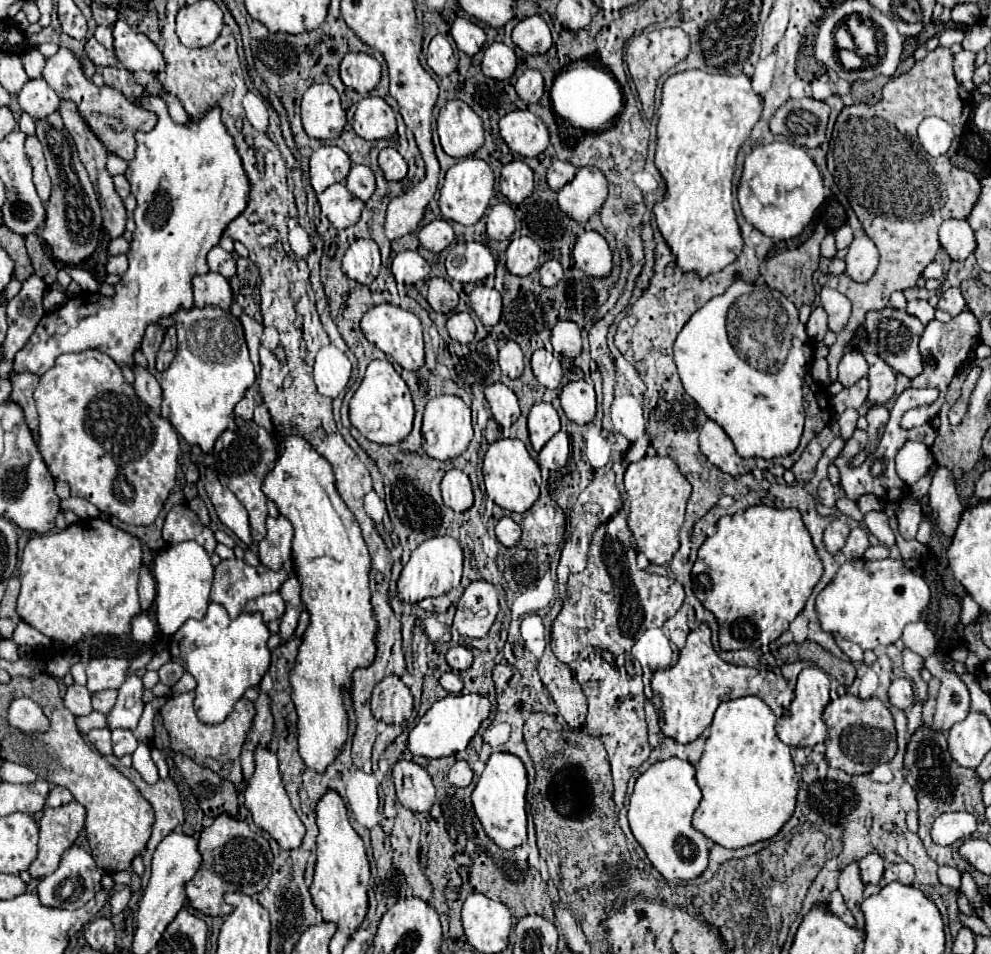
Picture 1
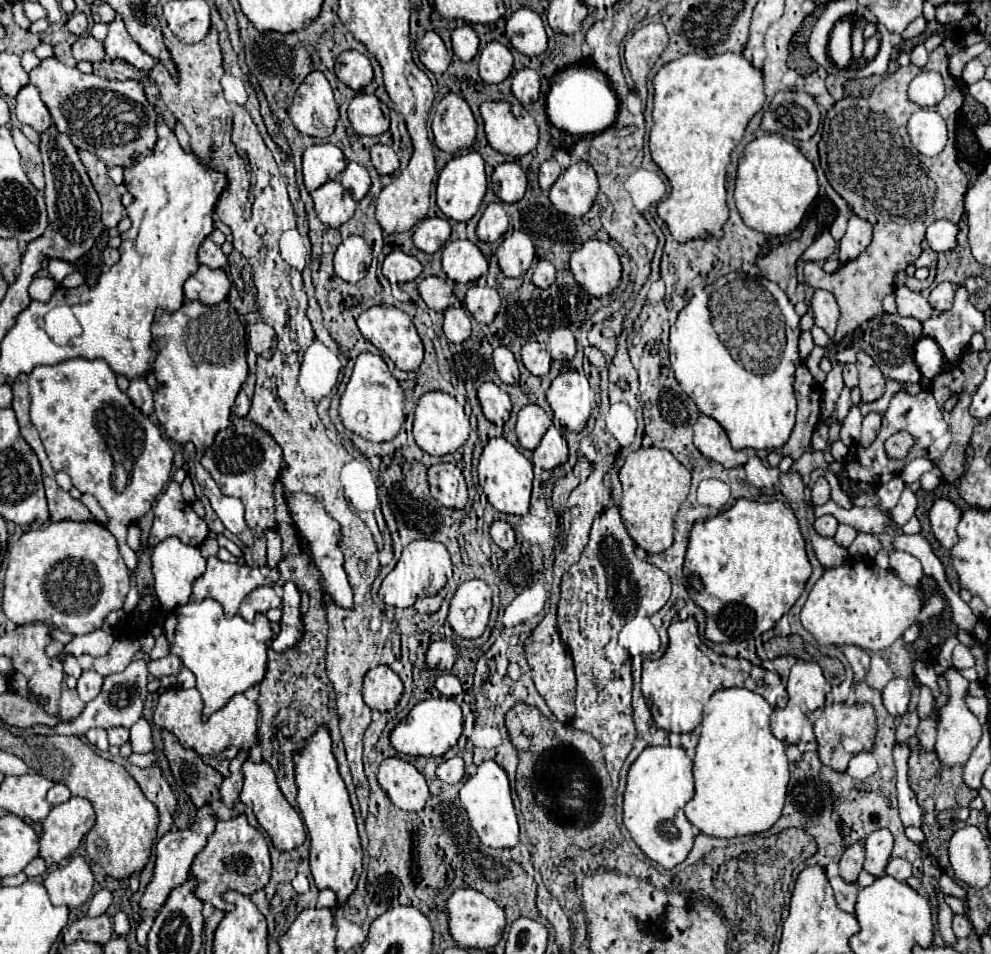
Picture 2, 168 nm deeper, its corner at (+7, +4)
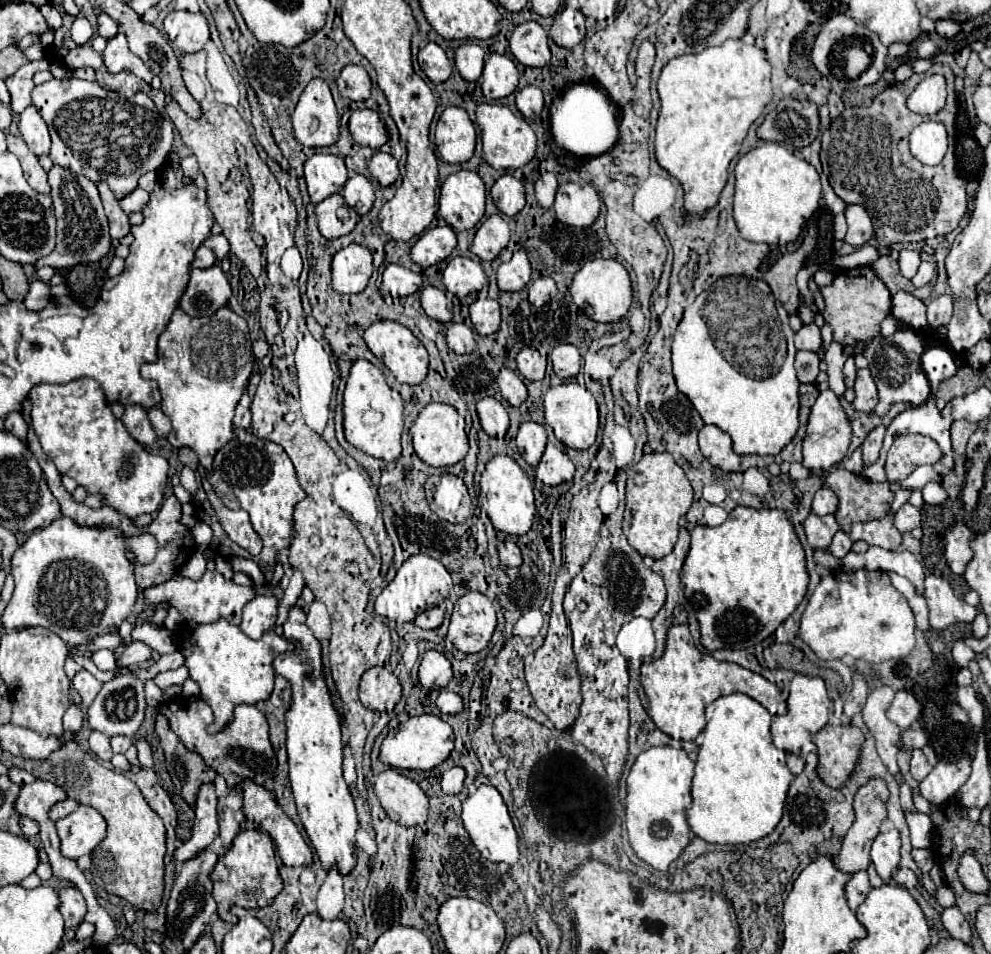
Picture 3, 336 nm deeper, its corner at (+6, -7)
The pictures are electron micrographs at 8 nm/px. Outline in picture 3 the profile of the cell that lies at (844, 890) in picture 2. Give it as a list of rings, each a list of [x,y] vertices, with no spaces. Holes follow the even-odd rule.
[[[856,872],[848,884],[846,884],[846,900],[850,910],[856,910],[868,896],[870,884],[868,884],[868,874],[866,872]]]

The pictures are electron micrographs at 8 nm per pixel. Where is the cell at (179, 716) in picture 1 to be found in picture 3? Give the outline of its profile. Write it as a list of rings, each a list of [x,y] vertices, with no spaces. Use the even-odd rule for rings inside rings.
[[[186,698],[168,700],[160,706],[160,712],[168,718],[170,728],[180,738],[180,742],[188,750],[200,754],[204,758],[206,766],[216,770],[216,774],[220,774],[226,780],[228,788],[234,788],[236,784],[240,784],[246,778],[254,780],[256,784],[266,784],[266,780],[274,778],[276,756],[274,756],[274,750],[268,740],[268,722],[256,706],[250,706],[250,704],[236,706],[232,722],[228,722],[228,726],[224,726],[224,730],[220,730],[212,736],[206,732],[206,726],[212,722],[212,710],[200,698],[198,700],[186,700]]]

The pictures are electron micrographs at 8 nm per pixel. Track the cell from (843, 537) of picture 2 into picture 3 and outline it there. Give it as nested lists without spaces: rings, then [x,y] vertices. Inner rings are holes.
[[[838,530],[828,550],[830,550],[830,554],[832,554],[834,558],[844,558],[844,554],[848,554],[848,552],[850,552],[850,548],[852,548],[852,540],[848,538],[848,534],[846,534],[846,532]]]

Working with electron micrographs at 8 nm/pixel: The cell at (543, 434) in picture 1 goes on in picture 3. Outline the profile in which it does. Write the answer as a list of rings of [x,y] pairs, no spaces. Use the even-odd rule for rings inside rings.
[[[536,422],[520,424],[516,444],[518,444],[518,452],[522,454],[522,458],[530,466],[536,466],[542,458],[544,446],[546,446],[546,428]]]

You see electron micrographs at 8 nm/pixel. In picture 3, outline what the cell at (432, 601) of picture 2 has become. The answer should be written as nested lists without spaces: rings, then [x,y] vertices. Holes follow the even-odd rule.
[[[436,606],[436,608],[430,608],[422,614],[418,614],[414,624],[420,628],[438,628],[442,624],[442,620],[444,620],[444,610],[440,606]]]

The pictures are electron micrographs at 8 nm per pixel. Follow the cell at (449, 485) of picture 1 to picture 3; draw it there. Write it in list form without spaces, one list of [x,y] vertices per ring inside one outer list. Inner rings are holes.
[[[434,474],[424,484],[430,508],[452,524],[462,524],[472,516],[472,502],[462,478],[454,474]]]

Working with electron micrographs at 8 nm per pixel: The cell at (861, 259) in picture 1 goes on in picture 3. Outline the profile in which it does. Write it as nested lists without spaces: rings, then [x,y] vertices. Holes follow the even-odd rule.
[[[858,204],[848,206],[846,220],[848,220],[848,234],[844,240],[852,246],[868,244],[868,240],[874,236],[874,228],[872,228],[872,220],[868,212],[864,210],[864,206],[858,206]]]

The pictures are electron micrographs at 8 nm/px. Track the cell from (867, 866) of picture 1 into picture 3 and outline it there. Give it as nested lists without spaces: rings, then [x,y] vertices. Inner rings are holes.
[[[898,830],[878,834],[872,844],[870,858],[872,858],[872,864],[878,872],[878,876],[884,882],[888,882],[900,862],[900,834],[898,834]]]

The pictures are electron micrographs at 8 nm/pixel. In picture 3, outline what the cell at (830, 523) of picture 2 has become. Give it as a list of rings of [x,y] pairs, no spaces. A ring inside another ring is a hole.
[[[810,514],[804,522],[804,530],[806,530],[806,538],[808,538],[808,544],[812,546],[812,550],[826,550],[832,542],[834,534],[840,530],[840,526],[832,514],[828,514],[828,516]]]

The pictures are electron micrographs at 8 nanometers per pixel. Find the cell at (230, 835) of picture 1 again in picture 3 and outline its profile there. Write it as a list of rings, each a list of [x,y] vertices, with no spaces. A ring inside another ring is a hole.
[[[244,830],[234,840],[232,846],[218,858],[212,874],[212,896],[218,904],[218,916],[230,924],[234,924],[234,916],[230,916],[230,906],[238,904],[246,910],[258,910],[268,906],[274,896],[282,890],[282,878],[276,866],[276,854],[272,848],[272,840],[262,830]]]

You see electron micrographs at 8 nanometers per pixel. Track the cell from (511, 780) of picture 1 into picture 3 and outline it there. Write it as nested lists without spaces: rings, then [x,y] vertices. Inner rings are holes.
[[[482,784],[472,796],[468,796],[462,802],[462,820],[464,820],[464,828],[470,834],[474,846],[480,850],[480,854],[486,860],[506,862],[510,866],[518,862],[518,834],[514,830],[508,808],[506,808],[500,792],[494,786]]]

